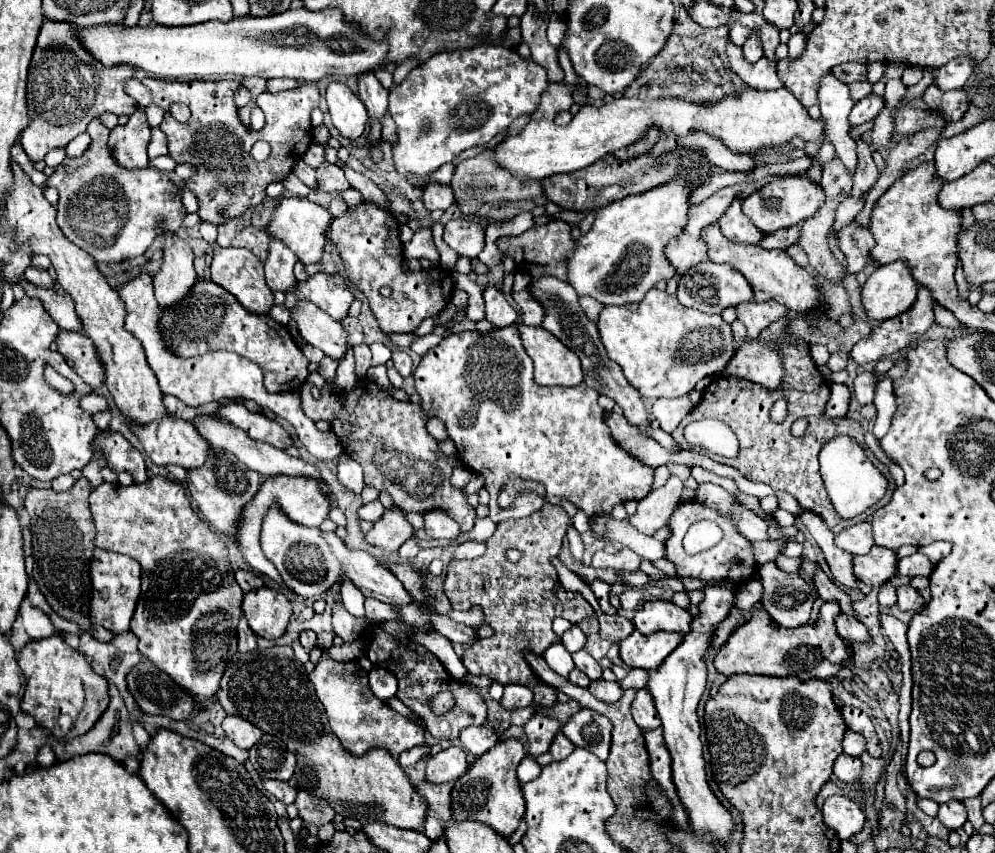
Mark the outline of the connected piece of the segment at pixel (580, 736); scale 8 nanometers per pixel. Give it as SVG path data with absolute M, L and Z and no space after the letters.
M582 708L580 712L576 712L562 726L562 734L566 738L570 738L574 746L582 746L582 748L598 754L598 758L602 758L602 760L608 758L610 732L612 732L610 720L588 708Z

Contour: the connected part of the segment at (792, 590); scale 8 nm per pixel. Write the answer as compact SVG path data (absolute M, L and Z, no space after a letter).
M768 562L762 566L762 608L784 628L798 628L810 620L810 608L816 598L816 592L812 590L810 582L806 582L798 574L786 574L776 568L774 562Z

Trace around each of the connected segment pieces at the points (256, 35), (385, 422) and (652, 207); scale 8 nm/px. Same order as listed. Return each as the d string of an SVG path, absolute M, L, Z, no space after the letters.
M338 8L310 12L286 10L272 16L242 16L228 22L202 22L194 26L124 26L96 24L78 30L82 48L102 66L128 64L164 80L202 80L212 74L296 78L316 82L324 76L356 76L362 70L378 70L388 52L386 42L374 42L348 26Z
M328 378L326 386L320 388L320 398L312 398L311 388L313 384L305 382L301 386L300 396L302 396L302 410L308 418L324 418L332 432L336 434L336 438L340 440L342 448L346 450L346 454L350 458L354 458L356 462L360 462L360 466L364 468L364 482L366 486L372 486L376 490L384 490L390 494L390 498L394 500L394 506L398 506L400 510L406 512L426 512L430 510L430 506L442 506L458 524L462 532L468 532L474 526L474 518L476 512L474 508L468 504L466 494L462 490L456 490L450 486L450 474L456 466L456 458L454 456L444 456L438 448L438 442L426 432L426 416L422 414L422 408L418 404L410 404L410 402L398 402L396 398L392 398L384 388L380 388L376 382L368 380L368 378L356 378L356 384L352 390L346 392L346 396L338 394L334 390L334 380Z
M670 182L666 186L658 186L654 190L626 196L624 200L616 200L596 212L596 220L592 228L576 240L576 248L566 258L568 268L568 284L574 286L578 296L592 296L602 304L638 304L644 294L656 286L660 280L670 280L676 272L670 266L668 258L664 258L664 246L670 238L678 236L686 226L686 210L690 208L688 194L696 186L686 186L686 182Z

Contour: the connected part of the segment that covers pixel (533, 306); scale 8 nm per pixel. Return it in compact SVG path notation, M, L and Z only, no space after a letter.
M516 292L512 294L514 302L520 306L522 310L522 322L526 326L540 326L542 324L542 306L538 306L538 302L534 302L534 298L530 298L530 292Z

